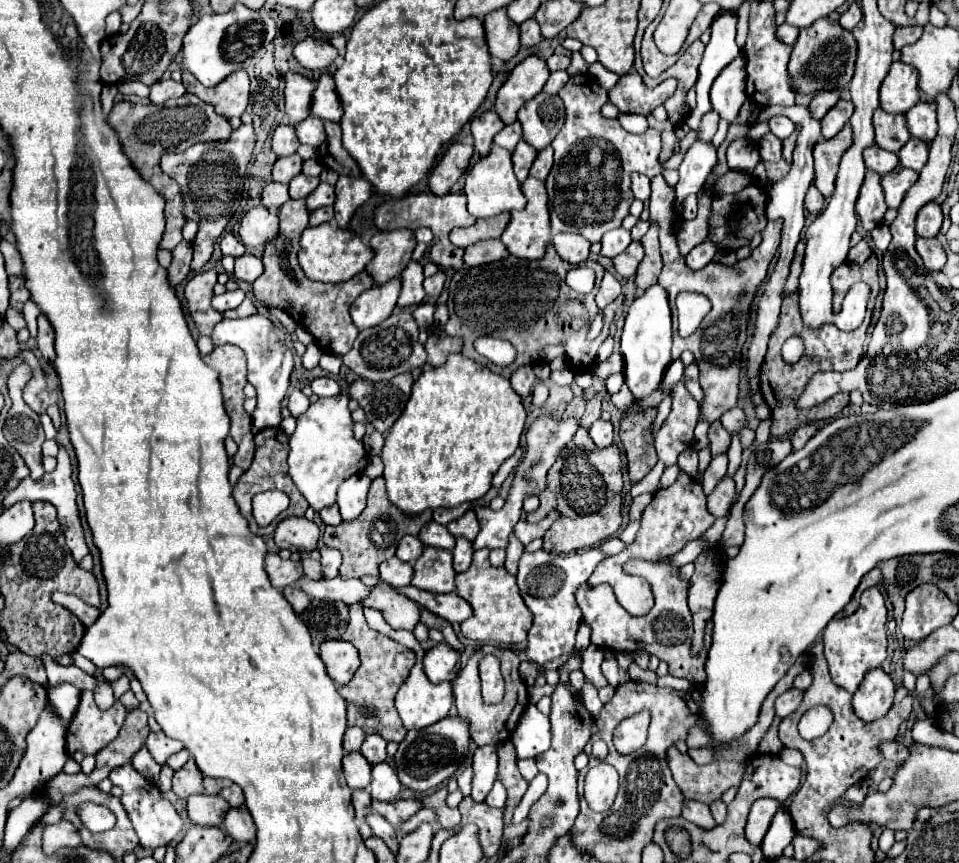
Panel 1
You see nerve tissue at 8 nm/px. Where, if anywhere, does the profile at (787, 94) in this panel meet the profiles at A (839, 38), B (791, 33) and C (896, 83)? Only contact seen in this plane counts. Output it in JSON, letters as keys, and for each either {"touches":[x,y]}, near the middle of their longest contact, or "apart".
{"A":{"touches":[790,71]},"B":{"touches":[780,39]},"C":"apart"}

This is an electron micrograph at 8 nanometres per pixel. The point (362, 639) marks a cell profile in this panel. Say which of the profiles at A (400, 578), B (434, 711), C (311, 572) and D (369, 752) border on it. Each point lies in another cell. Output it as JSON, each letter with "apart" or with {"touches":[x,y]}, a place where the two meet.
{"A":"apart","B":{"touches":[399,716]},"C":"apart","D":{"touches":[379,735]}}

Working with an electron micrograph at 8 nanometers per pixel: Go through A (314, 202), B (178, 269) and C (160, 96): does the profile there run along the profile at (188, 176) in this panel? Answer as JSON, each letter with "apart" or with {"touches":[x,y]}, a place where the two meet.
{"A":"apart","B":{"touches":[192,255]},"C":"apart"}

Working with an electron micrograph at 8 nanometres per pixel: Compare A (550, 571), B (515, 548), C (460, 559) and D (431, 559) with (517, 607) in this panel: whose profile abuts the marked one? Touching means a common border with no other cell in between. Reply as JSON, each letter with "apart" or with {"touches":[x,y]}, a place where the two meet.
{"A":{"touches":[529,611]},"B":{"touches":[509,572]},"C":{"touches":[469,564]},"D":{"touches":[454,581]}}

